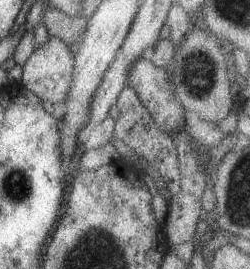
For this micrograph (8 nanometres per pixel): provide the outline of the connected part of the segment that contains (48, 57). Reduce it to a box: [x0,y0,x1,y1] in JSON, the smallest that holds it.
[20,37,73,103]

